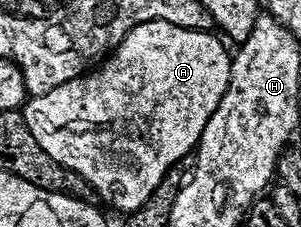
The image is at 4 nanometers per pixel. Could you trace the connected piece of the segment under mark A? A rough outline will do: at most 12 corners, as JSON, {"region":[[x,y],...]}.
{"region":[[159,19],[27,98],[44,153],[148,201],[227,98],[232,55]]}

